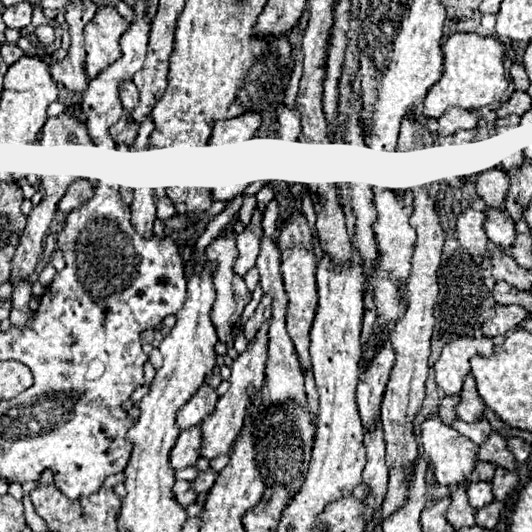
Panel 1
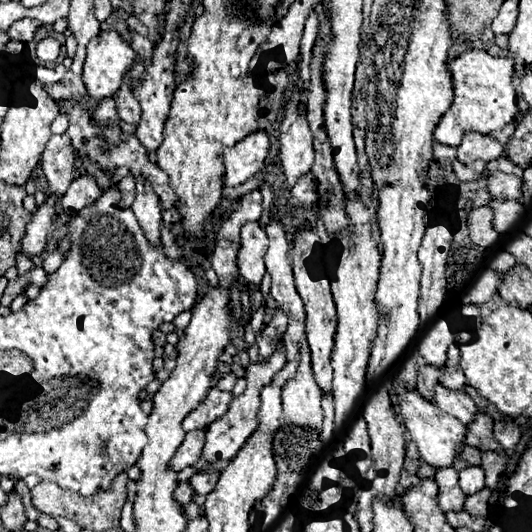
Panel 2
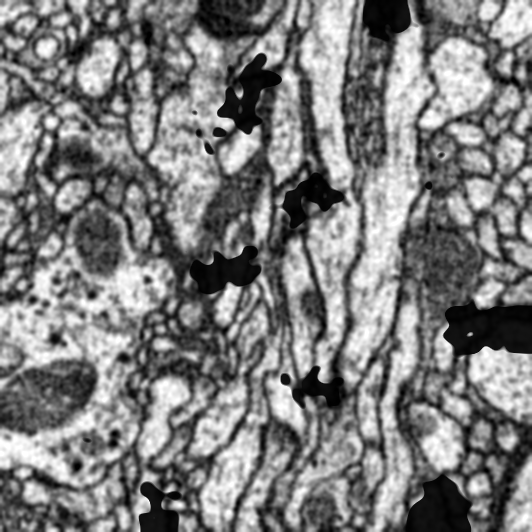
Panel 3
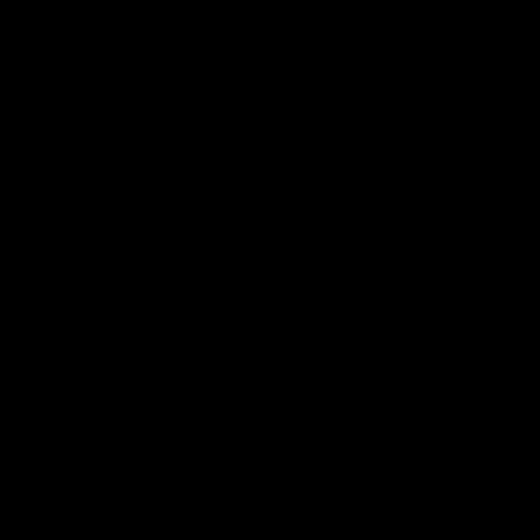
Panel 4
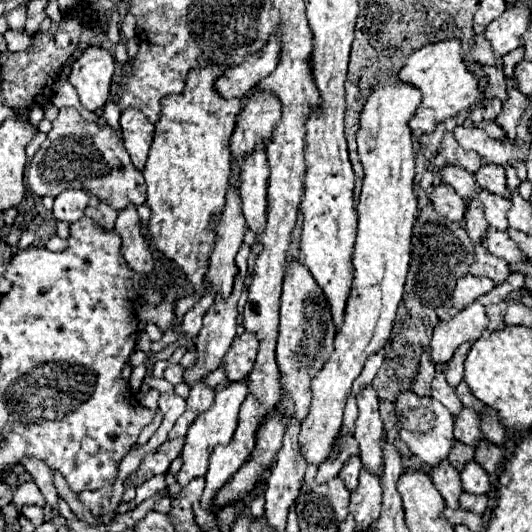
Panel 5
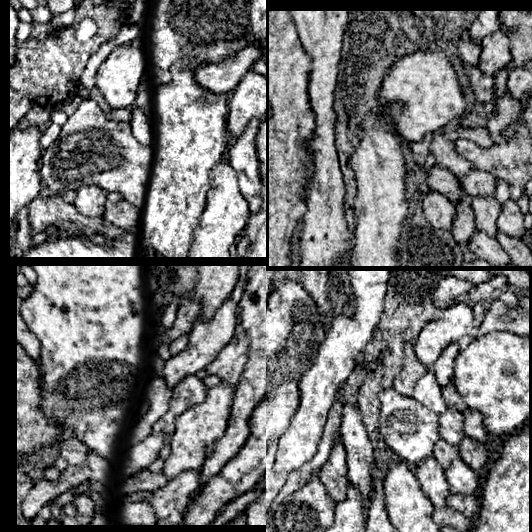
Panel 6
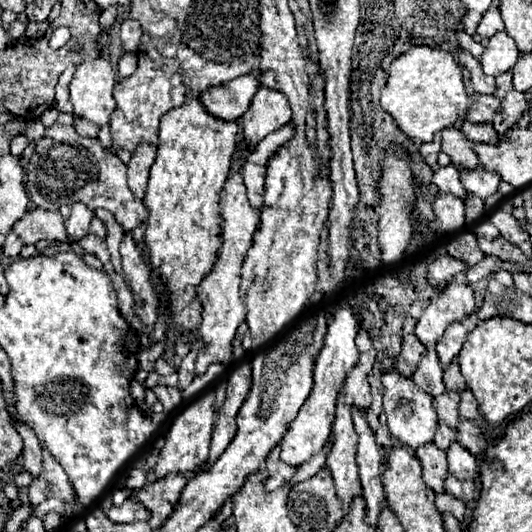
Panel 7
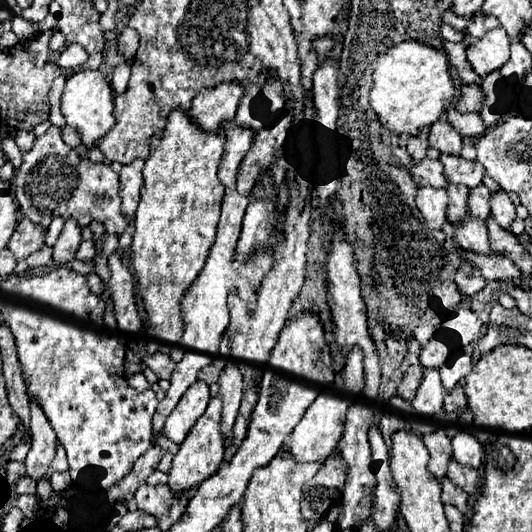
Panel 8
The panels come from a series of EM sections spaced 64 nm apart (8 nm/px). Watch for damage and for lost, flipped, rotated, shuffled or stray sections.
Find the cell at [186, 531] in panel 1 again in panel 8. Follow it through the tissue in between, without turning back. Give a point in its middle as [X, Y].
[133, 521]

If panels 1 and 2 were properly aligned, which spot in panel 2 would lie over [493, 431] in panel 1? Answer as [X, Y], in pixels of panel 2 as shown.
[485, 416]

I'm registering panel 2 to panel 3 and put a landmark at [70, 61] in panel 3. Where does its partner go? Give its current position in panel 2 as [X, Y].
[72, 63]

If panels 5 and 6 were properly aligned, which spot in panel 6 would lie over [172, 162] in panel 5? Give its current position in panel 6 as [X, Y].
[166, 151]

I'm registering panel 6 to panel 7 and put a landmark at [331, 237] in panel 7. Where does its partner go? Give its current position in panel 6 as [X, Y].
[311, 229]

